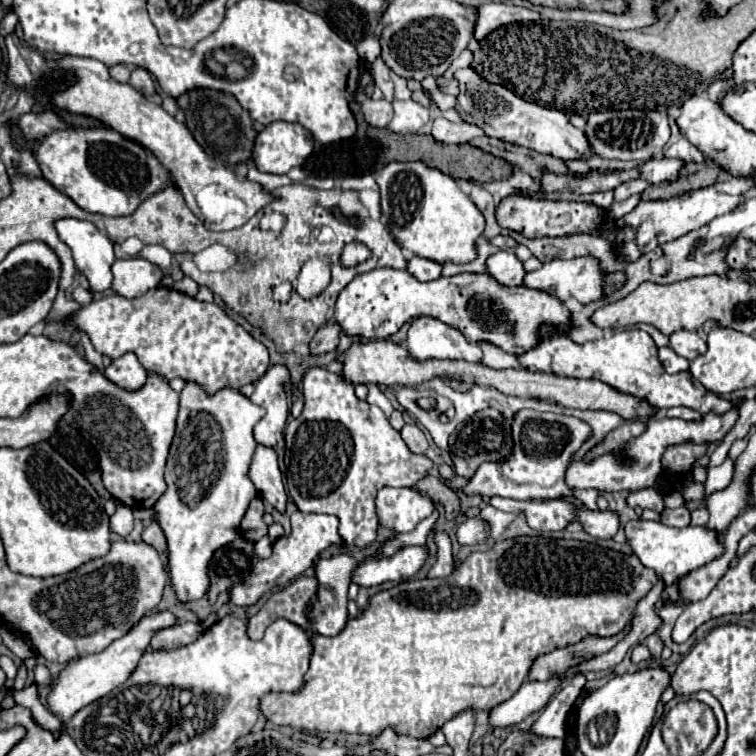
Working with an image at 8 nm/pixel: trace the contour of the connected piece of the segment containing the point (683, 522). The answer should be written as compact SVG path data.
M685 506L673 508L673 510L665 508L665 512L661 514L661 522L667 524L667 526L689 526L689 522L691 522L691 512L689 512Z

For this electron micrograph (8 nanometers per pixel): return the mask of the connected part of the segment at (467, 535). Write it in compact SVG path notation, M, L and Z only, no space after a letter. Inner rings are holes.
M467 518L457 528L457 542L459 544L477 544L483 538L487 538L487 526L479 518Z

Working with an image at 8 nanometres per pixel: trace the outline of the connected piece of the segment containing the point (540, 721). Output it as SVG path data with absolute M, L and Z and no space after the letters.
M583 674L573 676L573 680L565 688L561 688L555 694L555 698L549 700L543 714L529 728L529 734L541 736L541 738L565 738L569 712L577 700L577 696L581 694L583 686L585 686L585 676Z

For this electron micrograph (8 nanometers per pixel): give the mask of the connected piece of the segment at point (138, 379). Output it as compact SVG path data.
M123 354L121 358L113 360L109 368L105 368L105 378L125 390L139 390L147 380L145 368L139 364L135 354Z

